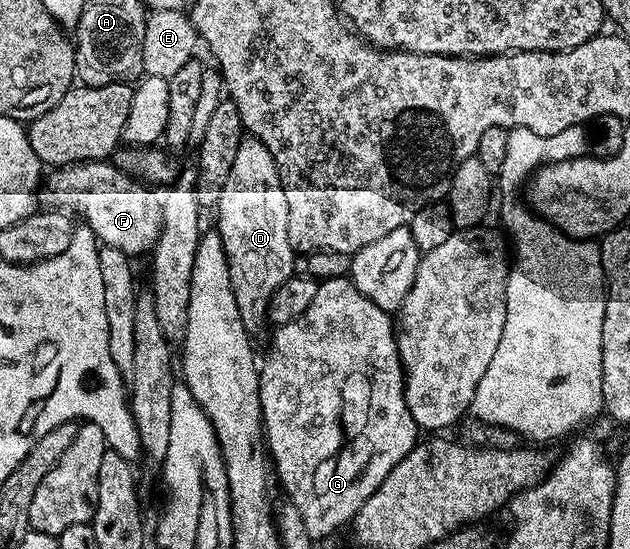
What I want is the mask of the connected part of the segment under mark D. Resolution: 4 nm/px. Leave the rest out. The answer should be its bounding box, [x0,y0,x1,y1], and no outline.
[214,137,294,337]

